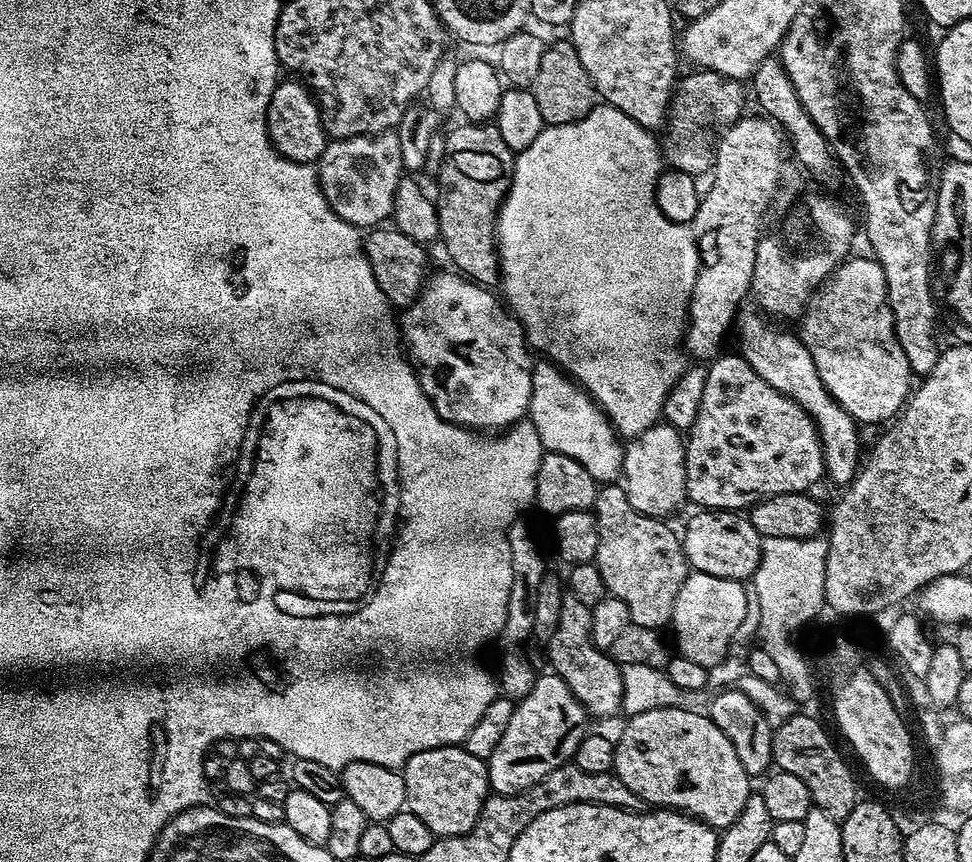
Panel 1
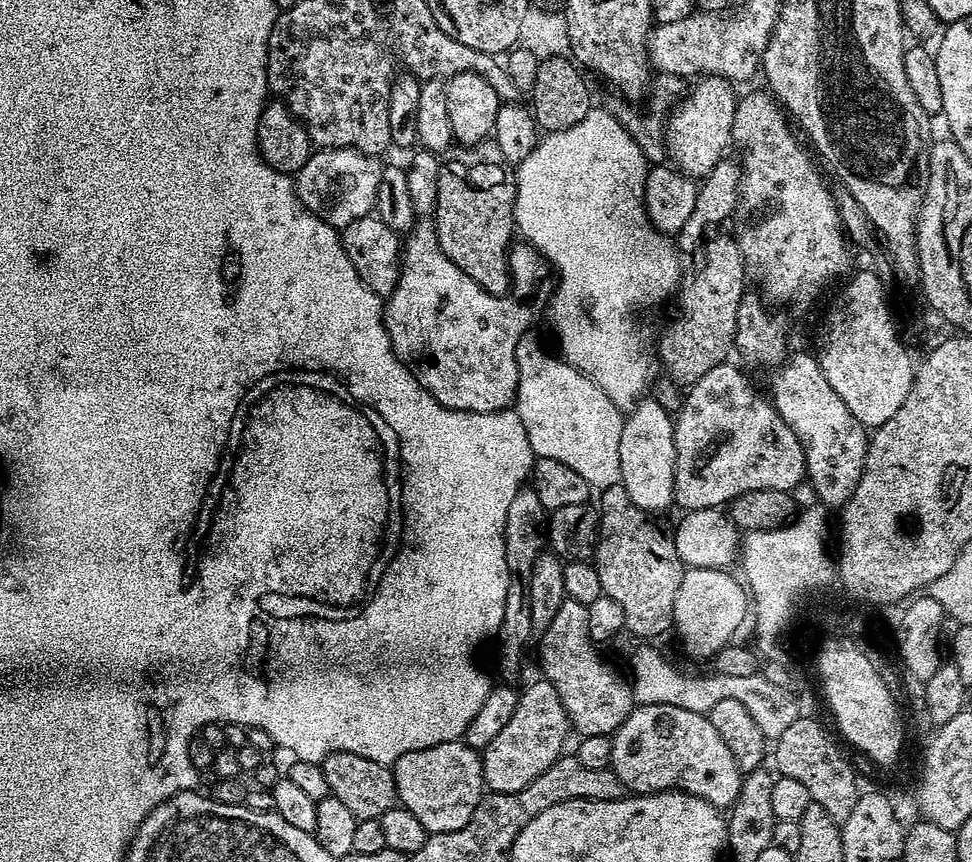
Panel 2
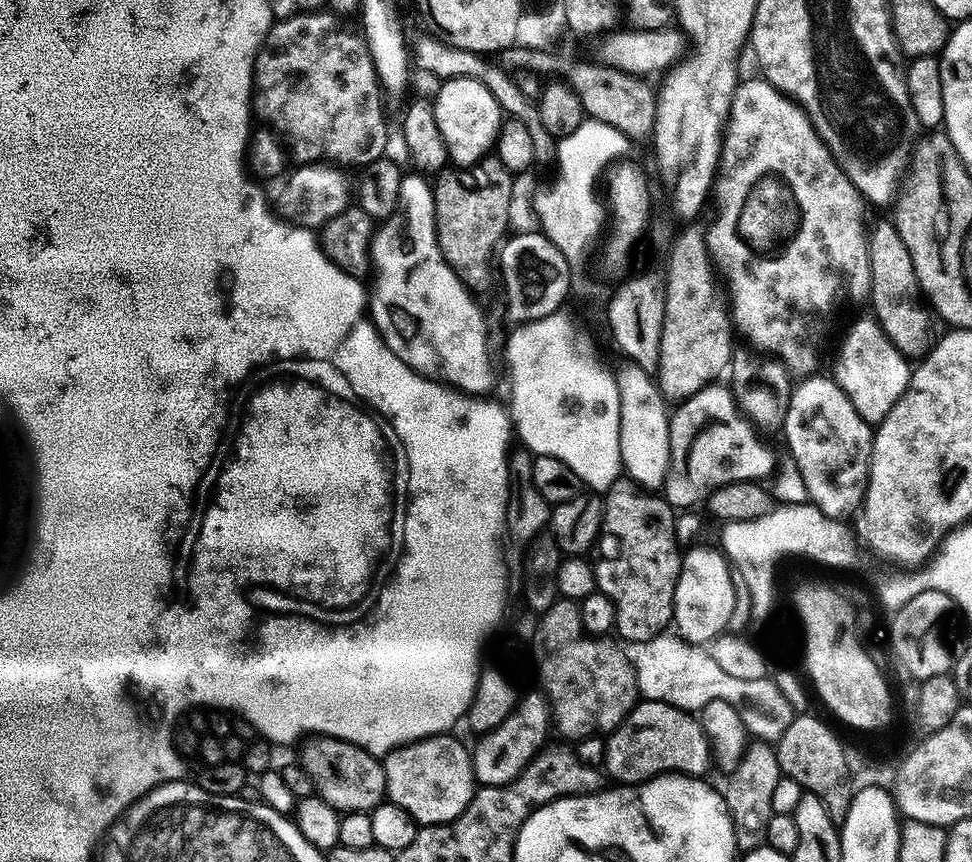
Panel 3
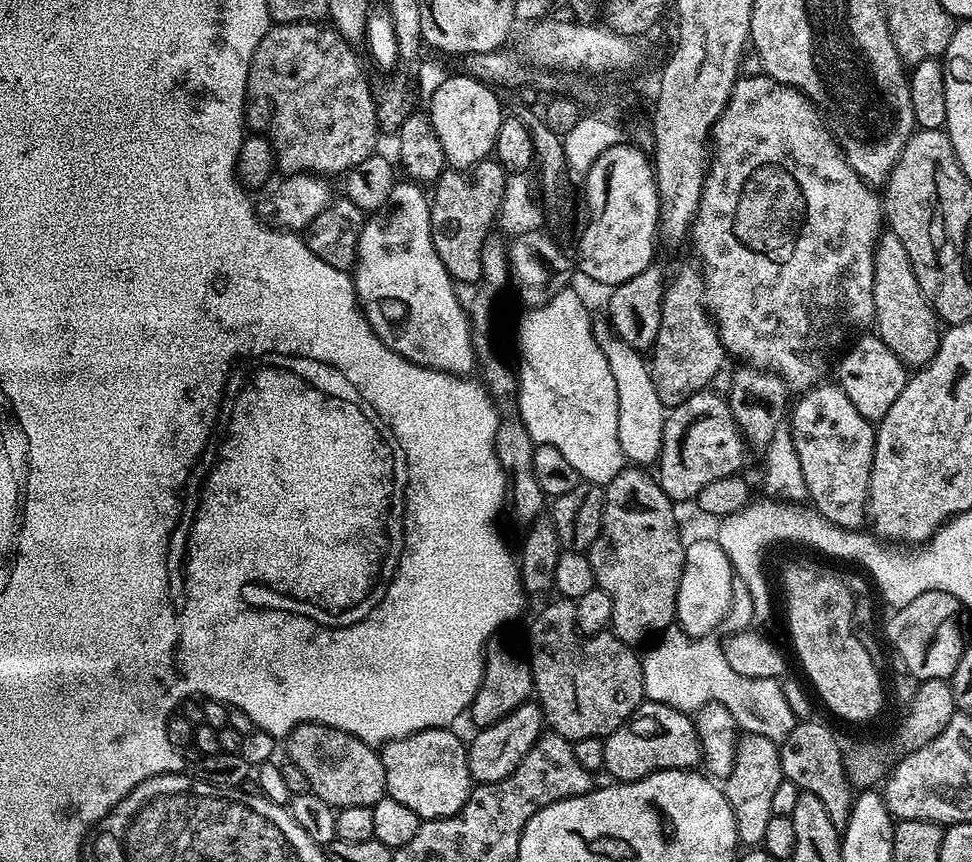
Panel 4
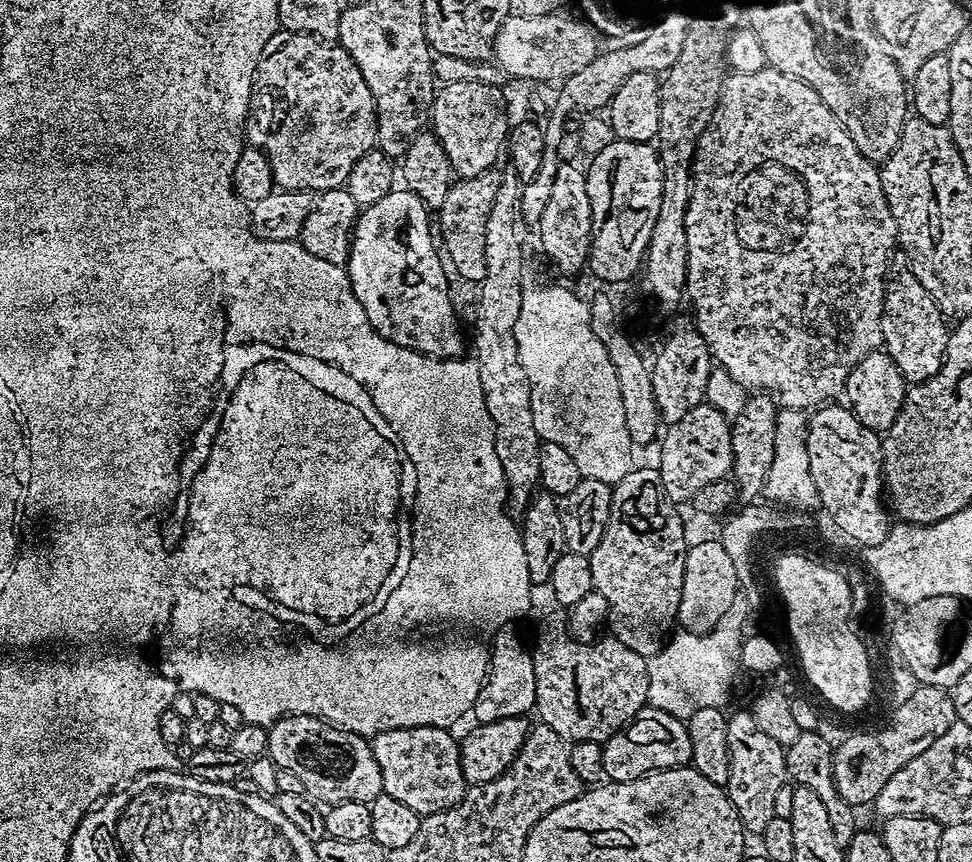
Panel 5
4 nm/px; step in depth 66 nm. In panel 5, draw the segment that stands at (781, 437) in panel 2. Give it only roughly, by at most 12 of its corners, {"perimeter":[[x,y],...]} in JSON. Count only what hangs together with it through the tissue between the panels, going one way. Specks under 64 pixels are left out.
{"perimeter":[[707,402],[667,425],[658,483],[691,502],[732,471],[730,420]]}

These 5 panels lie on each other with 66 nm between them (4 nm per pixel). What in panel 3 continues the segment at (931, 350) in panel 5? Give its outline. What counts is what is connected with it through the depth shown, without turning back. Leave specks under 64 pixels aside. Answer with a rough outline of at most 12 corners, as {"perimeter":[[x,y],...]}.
{"perimeter":[[893,221],[867,231],[875,319],[901,353],[928,346],[913,259]]}

